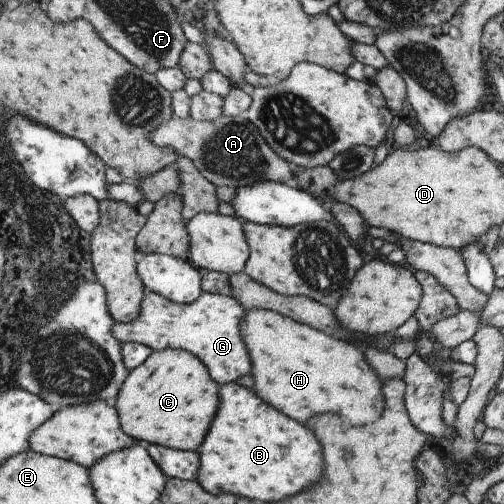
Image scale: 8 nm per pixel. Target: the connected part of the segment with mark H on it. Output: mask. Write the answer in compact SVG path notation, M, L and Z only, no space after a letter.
M255 309L242 322L242 334L253 358L256 392L284 414L306 422L316 414L336 412L348 418L352 426L376 422L384 408L382 382L366 362L364 350L344 340L326 336L326 332L300 323L282 312Z

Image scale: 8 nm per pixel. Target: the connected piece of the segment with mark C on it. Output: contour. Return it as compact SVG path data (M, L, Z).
M169 348L155 351L146 362L132 370L132 378L122 386L114 405L121 411L123 429L134 440L160 443L184 451L200 451L221 409L220 390L220 384L212 378L210 367L202 358L189 350Z

